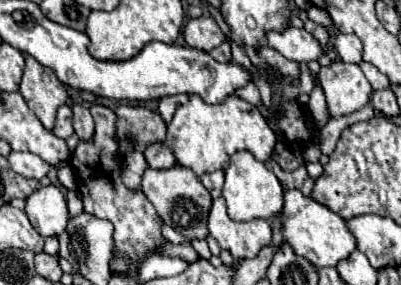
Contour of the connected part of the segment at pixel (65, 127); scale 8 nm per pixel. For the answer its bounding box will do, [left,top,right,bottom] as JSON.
[53,104,73,140]

